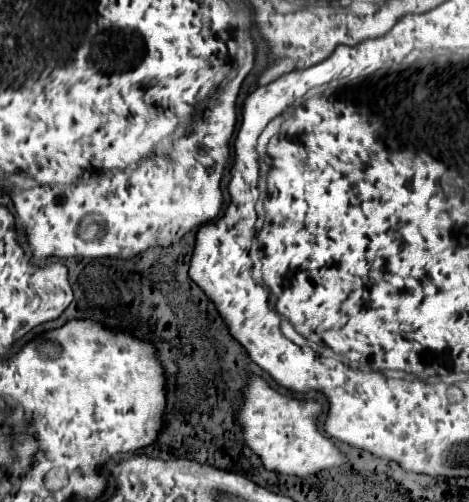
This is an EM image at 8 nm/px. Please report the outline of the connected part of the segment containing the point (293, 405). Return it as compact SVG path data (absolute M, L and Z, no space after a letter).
M250 376L240 410L242 412L238 414L244 422L244 440L262 458L268 470L276 470L280 474L308 476L318 470L340 466L344 462L342 452L316 428L316 416L322 410L318 402L304 402L282 396L272 390L262 378Z

